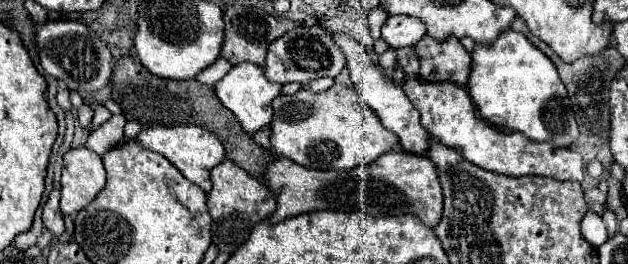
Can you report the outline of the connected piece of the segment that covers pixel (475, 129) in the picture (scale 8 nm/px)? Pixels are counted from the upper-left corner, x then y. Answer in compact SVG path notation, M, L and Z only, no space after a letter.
M418 78L404 80L404 92L420 112L422 126L448 148L454 148L462 158L476 164L478 168L506 174L506 176L546 176L554 180L576 180L584 178L582 156L572 148L550 146L550 142L534 142L520 132L506 132L488 126L472 104L470 94L454 82L422 82Z

